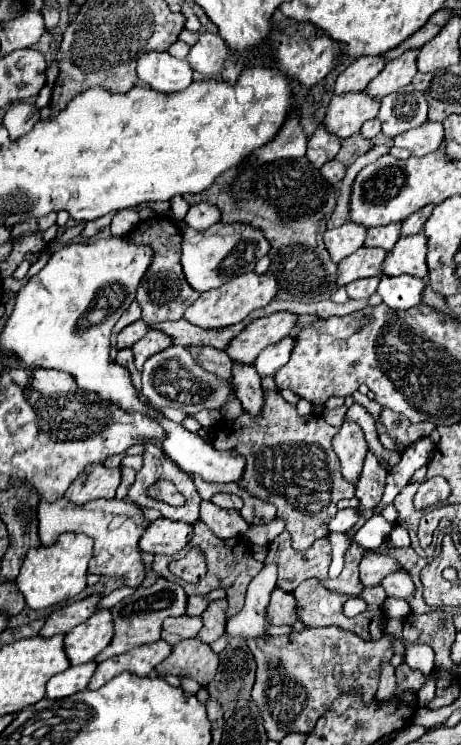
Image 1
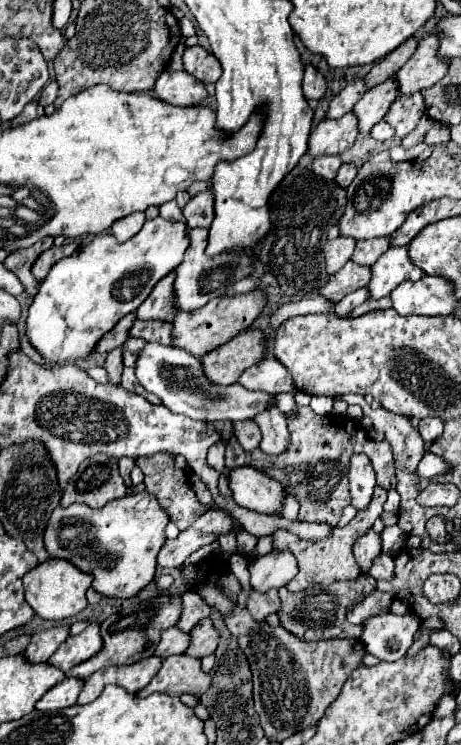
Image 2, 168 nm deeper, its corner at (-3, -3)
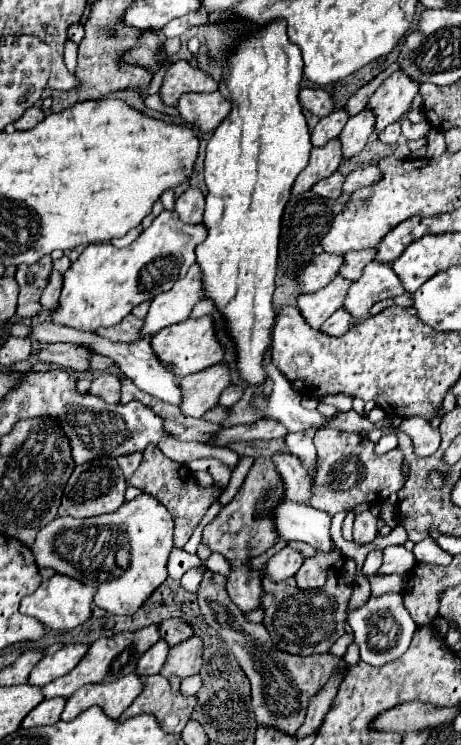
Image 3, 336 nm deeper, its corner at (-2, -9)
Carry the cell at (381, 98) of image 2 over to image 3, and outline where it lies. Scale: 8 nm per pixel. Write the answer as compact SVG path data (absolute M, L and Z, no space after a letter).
M365 108L357 116L351 116L347 120L341 136L339 136L339 140L343 144L343 158L351 158L357 152L361 152L373 132L375 132L375 116L373 116L373 110L367 110Z

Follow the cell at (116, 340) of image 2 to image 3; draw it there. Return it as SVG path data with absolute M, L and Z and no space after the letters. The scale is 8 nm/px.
M49 344L49 348L41 350L39 354L31 354L25 362L19 362L13 366L15 372L25 372L31 370L31 366L35 362L55 362L63 368L71 368L71 370L87 370L89 368L89 360L91 360L93 352L89 352L89 348L79 346L79 344Z

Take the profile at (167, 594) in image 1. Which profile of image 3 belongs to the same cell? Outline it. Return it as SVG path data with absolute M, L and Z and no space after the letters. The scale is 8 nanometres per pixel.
M151 624L151 626L145 626L145 628L139 628L135 632L119 632L111 638L99 638L95 640L91 646L89 646L89 652L87 656L71 670L67 672L65 676L49 682L43 686L43 694L45 698L55 698L55 696L63 696L63 698L69 698L73 696L83 684L91 684L91 682L115 682L131 672L135 672L137 668L137 660L149 650L149 646L157 644L157 640L161 640L161 634L159 634L159 626L157 624Z

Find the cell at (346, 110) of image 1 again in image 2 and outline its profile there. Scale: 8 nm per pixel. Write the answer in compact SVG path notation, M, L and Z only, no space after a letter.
M344 114L338 120L322 120L316 130L312 130L308 138L308 152L310 160L328 156L328 154L342 154L344 150L352 148L358 136L358 120L354 114Z

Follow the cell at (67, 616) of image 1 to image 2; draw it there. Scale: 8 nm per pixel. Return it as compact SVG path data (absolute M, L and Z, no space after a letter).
M58 626L58 628L42 630L42 632L32 636L28 648L24 650L24 658L30 664L46 662L66 638L68 638L68 626Z

